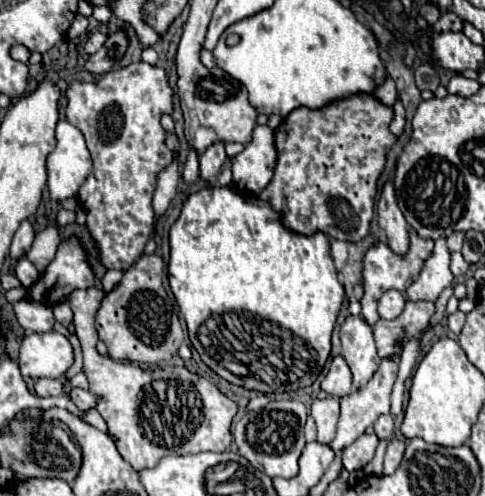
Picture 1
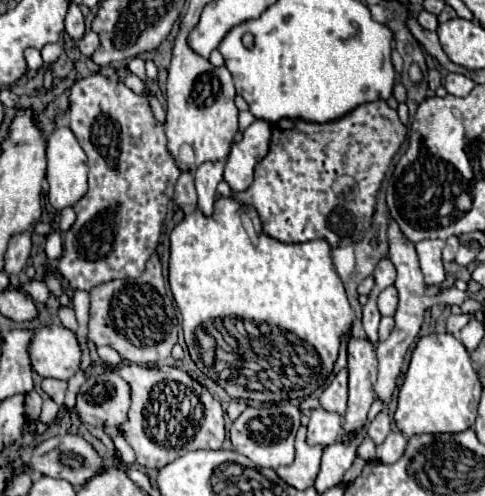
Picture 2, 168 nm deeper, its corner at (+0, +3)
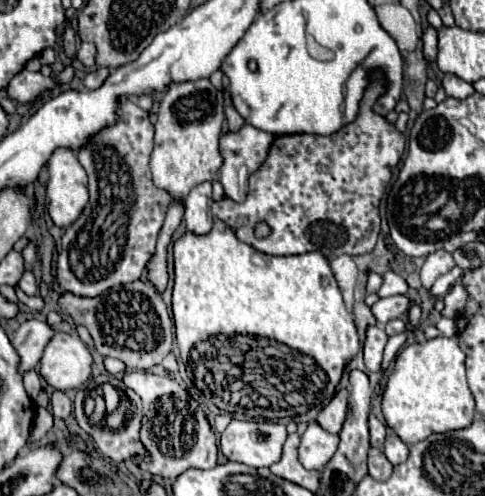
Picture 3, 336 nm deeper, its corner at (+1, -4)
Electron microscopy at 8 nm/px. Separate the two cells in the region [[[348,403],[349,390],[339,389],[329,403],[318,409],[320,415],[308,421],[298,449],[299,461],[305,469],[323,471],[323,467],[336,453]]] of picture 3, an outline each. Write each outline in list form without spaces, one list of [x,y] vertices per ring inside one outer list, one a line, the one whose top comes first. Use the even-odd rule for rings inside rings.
[[[345,388],[337,390],[329,403],[318,409],[320,415],[315,417],[315,421],[328,433],[340,434],[346,421],[348,403],[349,390]]]
[[[310,420],[301,435],[299,461],[305,469],[321,472],[336,453],[338,444],[339,434],[328,433],[317,421]]]

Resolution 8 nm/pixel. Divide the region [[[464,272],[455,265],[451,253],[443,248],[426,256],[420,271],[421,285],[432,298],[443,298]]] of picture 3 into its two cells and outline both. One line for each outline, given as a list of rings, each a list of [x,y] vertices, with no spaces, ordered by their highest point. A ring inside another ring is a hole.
[[[444,248],[426,256],[420,271],[420,281],[424,289],[430,290],[440,275],[449,273],[454,267],[454,259]]]
[[[456,265],[452,268],[453,269],[449,273],[440,275],[440,277],[438,277],[434,282],[434,285],[430,290],[428,290],[432,298],[443,298],[447,293],[449,293],[449,289],[454,285],[454,283],[462,278],[465,271]]]

